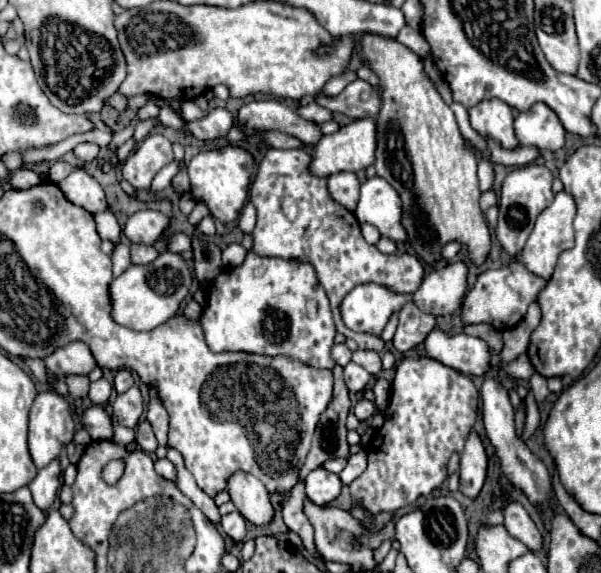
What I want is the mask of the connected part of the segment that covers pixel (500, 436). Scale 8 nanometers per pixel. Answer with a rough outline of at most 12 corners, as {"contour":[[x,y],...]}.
{"contour":[[482,382],[482,420],[502,472],[550,506],[548,468],[516,436],[508,390]]}

